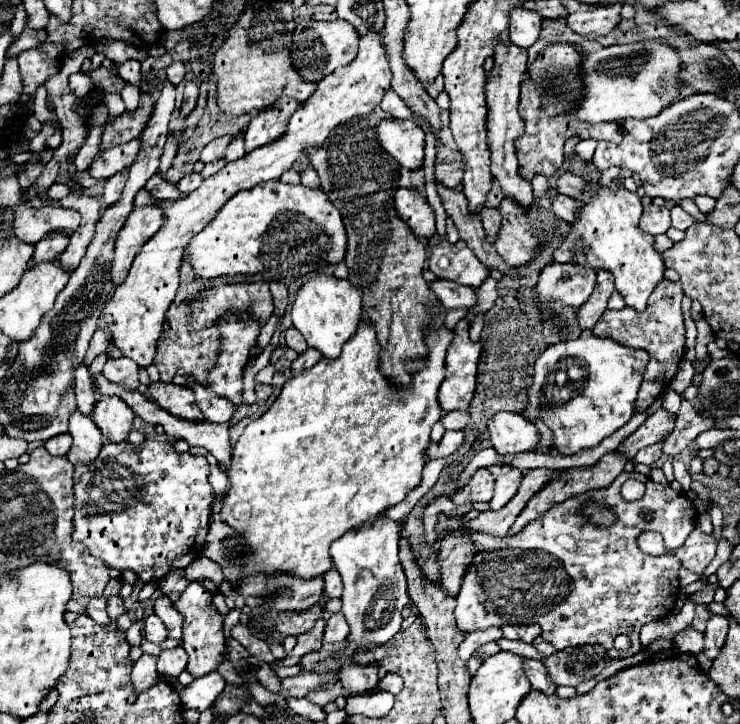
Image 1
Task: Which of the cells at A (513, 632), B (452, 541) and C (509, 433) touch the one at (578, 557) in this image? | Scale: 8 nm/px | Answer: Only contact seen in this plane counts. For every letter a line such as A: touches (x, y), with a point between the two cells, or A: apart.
A: touches (525, 624)
B: touches (470, 564)
C: apart

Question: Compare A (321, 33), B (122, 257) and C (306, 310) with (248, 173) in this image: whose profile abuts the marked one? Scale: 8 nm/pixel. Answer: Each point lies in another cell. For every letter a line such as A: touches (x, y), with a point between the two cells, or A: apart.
A: touches (343, 65)
B: touches (145, 242)
C: apart

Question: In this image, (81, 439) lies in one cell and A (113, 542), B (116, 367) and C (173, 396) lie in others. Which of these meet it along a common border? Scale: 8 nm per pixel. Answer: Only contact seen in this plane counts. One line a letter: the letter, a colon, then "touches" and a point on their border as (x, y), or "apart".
A: touches (86, 464)
B: apart
C: apart

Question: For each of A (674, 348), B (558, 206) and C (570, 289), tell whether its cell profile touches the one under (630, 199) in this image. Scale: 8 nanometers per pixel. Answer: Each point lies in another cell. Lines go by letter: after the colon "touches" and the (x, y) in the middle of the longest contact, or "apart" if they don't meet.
A: touches (646, 302)
B: touches (579, 213)
C: touches (562, 262)

